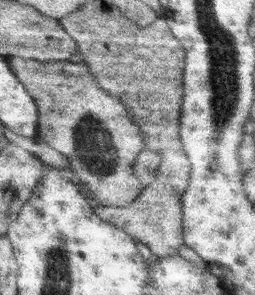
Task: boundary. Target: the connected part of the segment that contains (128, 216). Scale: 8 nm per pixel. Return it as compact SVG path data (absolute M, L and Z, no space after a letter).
M153 182L141 190L135 201L126 207L96 206L94 213L105 222L129 233L137 242L145 243L151 253L158 258L179 255L179 247L184 244L181 195L175 195L173 187Z

